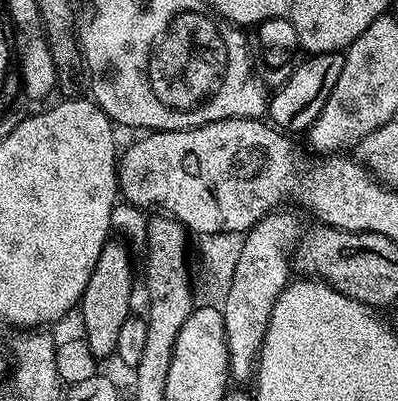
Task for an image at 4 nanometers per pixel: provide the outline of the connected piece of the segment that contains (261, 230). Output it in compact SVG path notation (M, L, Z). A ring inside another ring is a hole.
M277 209L262 217L262 221L258 221L258 225L254 225L252 230L243 236L244 244L236 255L236 264L233 267L231 264L230 267L230 278L226 283L228 292L224 295L222 310L228 350L228 374L231 382L236 385L244 385L247 379L249 382L253 378L270 313L290 282L290 256L306 230L299 210L284 210L288 209Z

